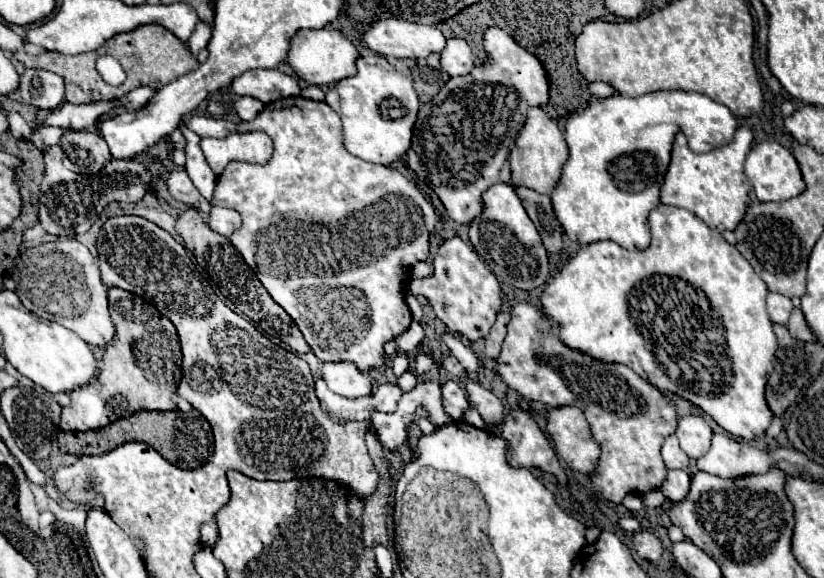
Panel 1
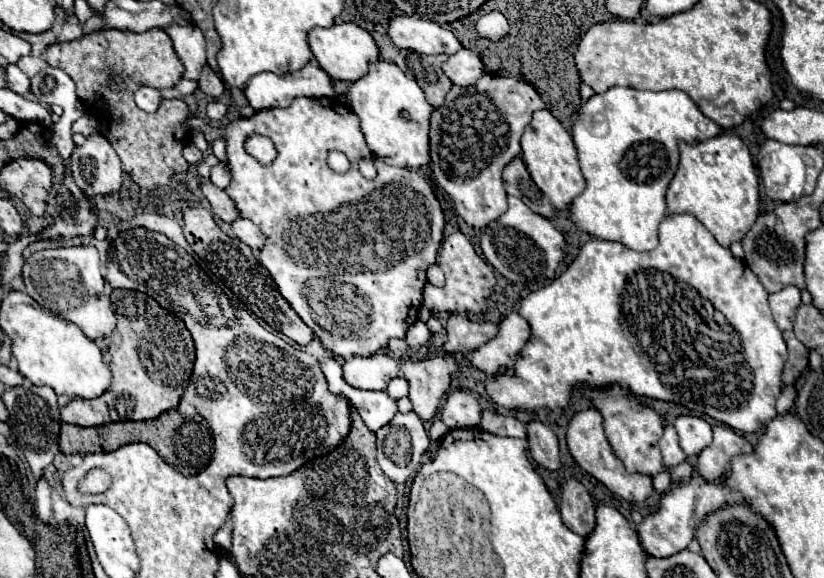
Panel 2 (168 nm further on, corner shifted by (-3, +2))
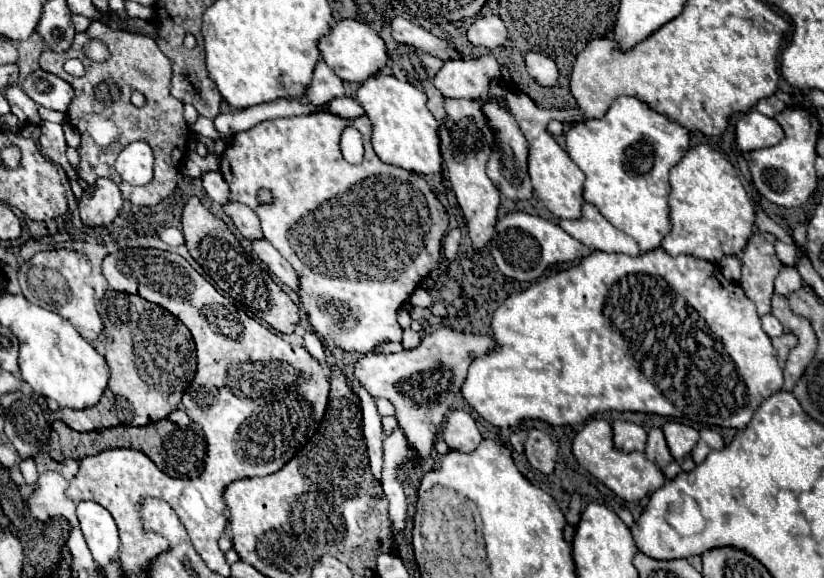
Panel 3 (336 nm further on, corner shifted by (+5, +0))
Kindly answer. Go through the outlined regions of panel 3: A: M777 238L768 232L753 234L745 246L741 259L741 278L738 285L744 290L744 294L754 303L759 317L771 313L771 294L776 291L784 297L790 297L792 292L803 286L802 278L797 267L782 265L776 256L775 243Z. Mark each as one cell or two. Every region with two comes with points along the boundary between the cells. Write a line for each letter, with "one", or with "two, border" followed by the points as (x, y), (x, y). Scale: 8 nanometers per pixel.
A: two, border (782, 265), (775, 277), (774, 290)

